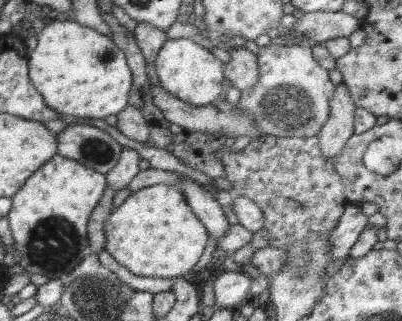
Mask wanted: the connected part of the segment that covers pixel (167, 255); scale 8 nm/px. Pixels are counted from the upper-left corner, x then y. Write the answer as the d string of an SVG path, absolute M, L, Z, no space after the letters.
M154 184L133 191L105 221L104 249L132 274L183 278L199 262L207 244L206 226L187 204L179 184Z

